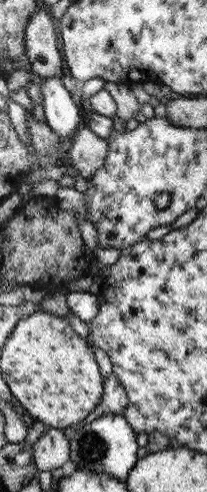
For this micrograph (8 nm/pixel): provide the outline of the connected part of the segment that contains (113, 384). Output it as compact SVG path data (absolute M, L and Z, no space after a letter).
M112 371L112 375L108 379L103 379L103 393L100 403L88 413L85 422L92 423L95 419L102 417L102 415L108 415L108 413L123 415L128 402L126 389L118 381L116 373Z

